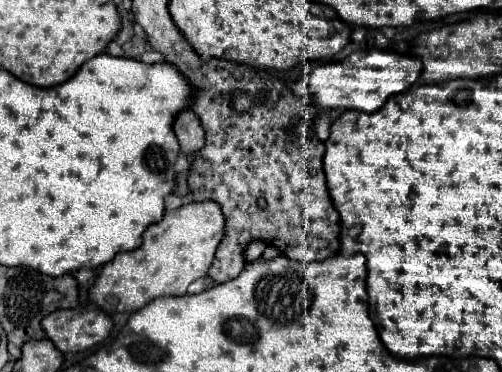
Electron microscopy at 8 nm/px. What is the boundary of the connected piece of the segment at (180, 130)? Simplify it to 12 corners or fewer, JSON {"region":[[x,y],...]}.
{"region":[[192,110],[178,114],[174,132],[184,154],[204,146],[206,132]]}

